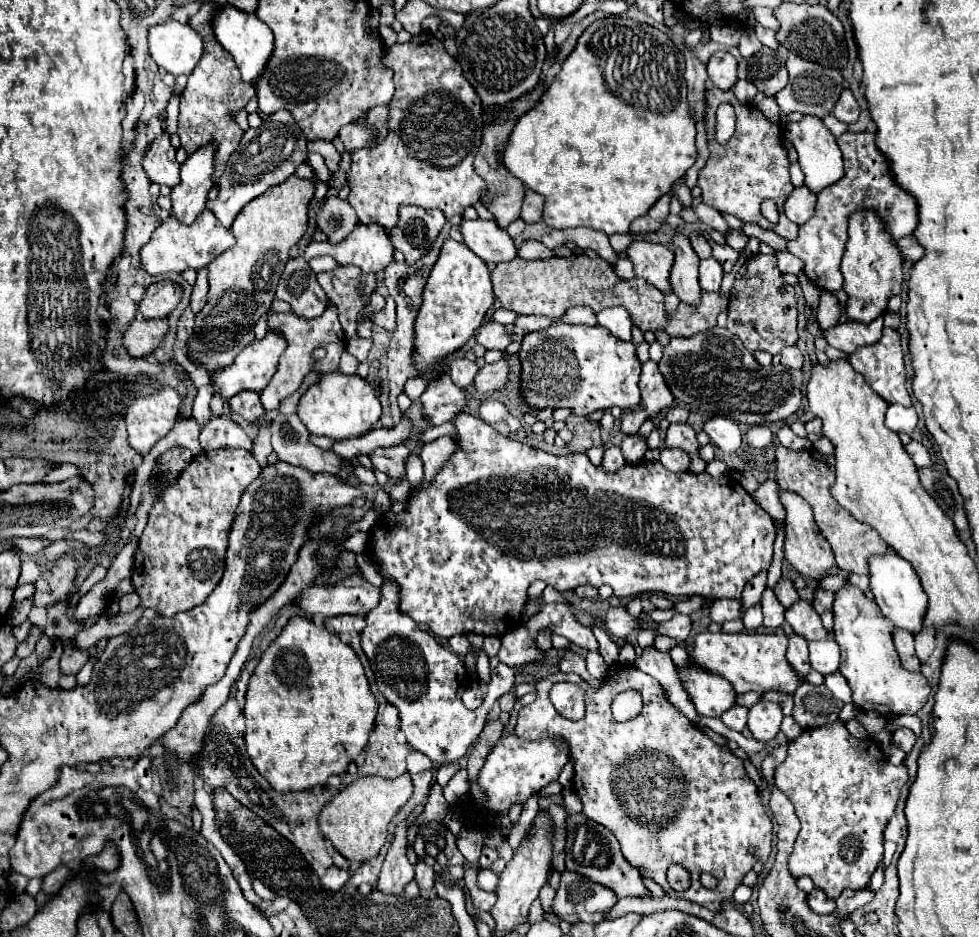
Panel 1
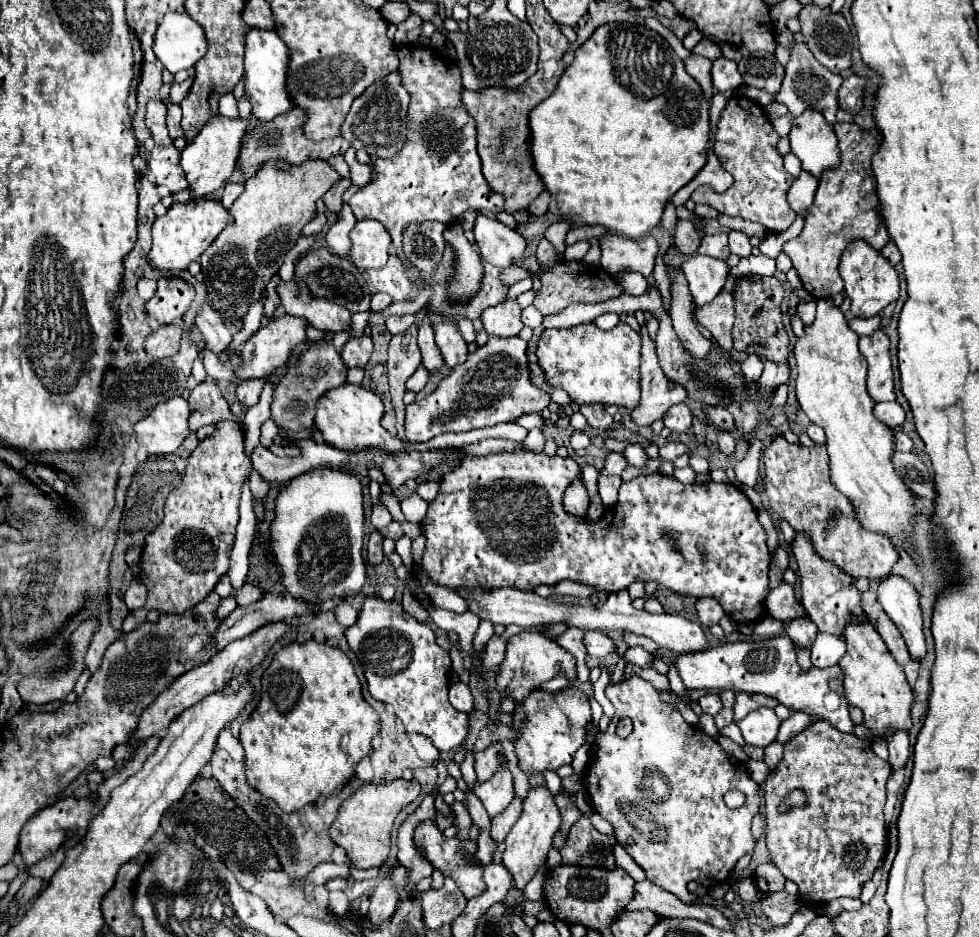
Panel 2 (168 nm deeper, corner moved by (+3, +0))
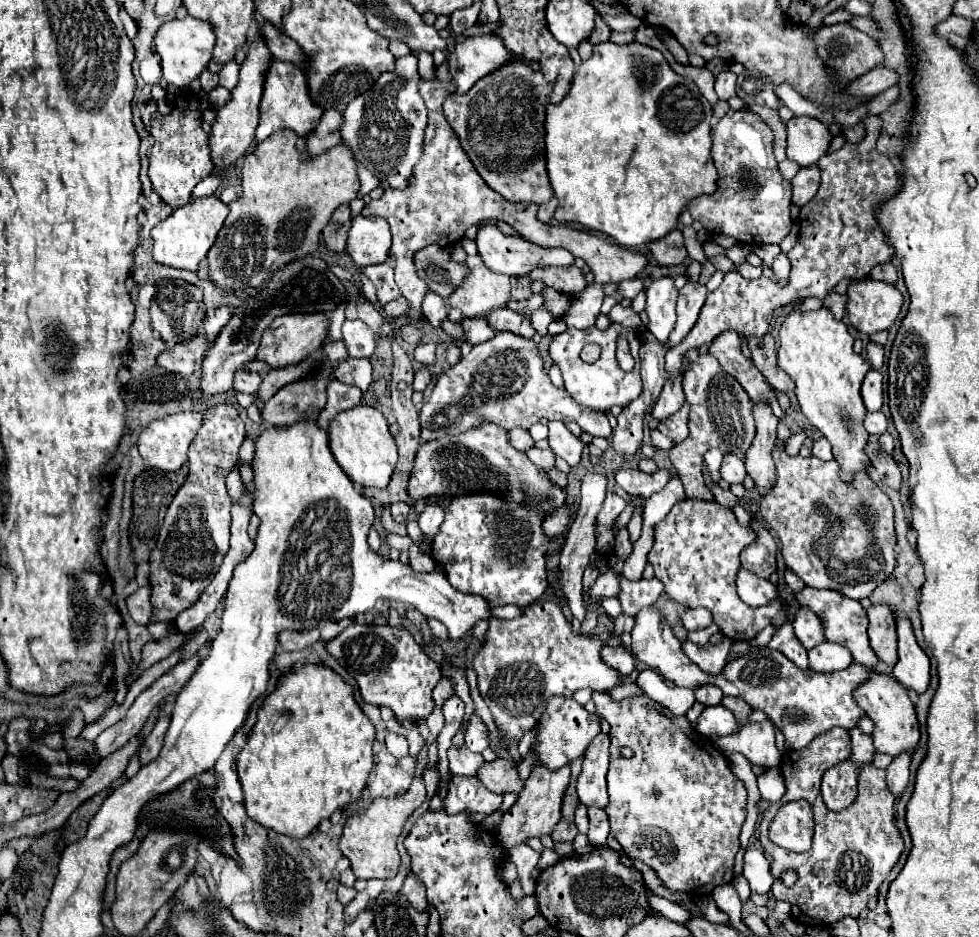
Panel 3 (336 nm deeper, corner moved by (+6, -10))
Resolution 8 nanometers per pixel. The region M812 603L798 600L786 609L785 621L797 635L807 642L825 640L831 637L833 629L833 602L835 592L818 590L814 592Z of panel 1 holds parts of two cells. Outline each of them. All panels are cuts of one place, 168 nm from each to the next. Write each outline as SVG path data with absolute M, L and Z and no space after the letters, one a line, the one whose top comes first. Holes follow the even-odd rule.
M818 590L814 592L815 595L812 601L812 607L822 620L822 625L831 633L833 629L833 602L835 592Z
M798 600L792 607L786 609L785 621L792 626L795 634L801 635L807 642L831 637L829 631L822 625L818 613L807 601Z

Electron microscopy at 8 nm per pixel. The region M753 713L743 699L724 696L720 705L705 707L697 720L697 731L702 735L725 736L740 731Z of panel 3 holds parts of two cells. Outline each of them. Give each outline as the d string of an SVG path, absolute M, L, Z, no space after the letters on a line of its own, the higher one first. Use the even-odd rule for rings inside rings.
M724 696L721 705L732 711L734 718L741 725L747 723L751 713L753 713L752 707L748 703L736 697Z
M720 704L705 707L700 717L698 717L696 729L706 736L725 736L737 733L741 726L734 718L732 711Z

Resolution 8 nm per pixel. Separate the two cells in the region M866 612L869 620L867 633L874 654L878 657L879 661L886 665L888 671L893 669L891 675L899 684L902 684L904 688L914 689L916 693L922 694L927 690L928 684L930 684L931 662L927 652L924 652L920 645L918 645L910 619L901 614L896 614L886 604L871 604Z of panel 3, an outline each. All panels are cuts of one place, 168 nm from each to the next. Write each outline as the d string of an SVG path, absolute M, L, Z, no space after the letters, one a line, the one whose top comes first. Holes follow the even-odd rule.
M871 604L866 612L869 620L867 633L871 649L890 671L898 661L896 613L886 604Z
M895 614L898 661L892 677L904 688L922 694L930 684L930 661L927 652L918 645L912 623L908 617Z

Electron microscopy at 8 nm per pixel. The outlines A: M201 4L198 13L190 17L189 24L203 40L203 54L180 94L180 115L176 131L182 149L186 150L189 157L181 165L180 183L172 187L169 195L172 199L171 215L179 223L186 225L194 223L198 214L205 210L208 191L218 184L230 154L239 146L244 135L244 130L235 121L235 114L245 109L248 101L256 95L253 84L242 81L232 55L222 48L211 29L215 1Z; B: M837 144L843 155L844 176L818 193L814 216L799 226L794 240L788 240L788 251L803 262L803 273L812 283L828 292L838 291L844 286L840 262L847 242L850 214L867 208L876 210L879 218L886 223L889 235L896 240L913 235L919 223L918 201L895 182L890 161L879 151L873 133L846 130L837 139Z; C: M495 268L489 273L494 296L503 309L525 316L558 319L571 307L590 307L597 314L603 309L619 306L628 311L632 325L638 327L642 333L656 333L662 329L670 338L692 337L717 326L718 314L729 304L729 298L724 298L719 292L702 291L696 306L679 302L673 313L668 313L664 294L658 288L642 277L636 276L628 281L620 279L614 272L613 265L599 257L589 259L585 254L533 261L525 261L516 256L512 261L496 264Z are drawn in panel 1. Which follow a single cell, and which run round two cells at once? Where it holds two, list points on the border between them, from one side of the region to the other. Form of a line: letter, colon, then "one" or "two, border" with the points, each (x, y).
A: two, border (188, 155), (206, 144), (214, 147), (210, 178), (215, 185)
B: one
C: one

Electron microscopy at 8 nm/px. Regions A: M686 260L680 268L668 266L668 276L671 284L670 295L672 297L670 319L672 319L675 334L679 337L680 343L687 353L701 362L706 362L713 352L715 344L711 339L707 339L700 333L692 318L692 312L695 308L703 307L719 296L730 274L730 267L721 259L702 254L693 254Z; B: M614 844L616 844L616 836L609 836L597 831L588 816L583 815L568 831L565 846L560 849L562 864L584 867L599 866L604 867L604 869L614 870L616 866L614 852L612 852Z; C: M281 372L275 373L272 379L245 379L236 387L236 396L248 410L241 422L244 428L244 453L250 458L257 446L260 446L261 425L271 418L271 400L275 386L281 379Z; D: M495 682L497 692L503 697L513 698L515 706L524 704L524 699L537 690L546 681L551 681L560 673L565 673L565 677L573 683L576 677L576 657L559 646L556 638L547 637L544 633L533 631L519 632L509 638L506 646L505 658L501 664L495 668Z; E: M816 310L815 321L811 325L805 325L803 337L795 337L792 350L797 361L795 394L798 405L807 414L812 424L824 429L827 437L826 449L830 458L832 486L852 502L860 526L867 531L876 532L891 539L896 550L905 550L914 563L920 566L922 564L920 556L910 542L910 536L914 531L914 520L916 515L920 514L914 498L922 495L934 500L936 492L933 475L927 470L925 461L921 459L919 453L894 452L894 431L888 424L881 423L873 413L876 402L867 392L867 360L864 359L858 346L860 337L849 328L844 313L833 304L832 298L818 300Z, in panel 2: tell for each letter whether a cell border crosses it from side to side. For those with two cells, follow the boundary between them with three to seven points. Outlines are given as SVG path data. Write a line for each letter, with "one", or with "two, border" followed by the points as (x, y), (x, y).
A: two, border (681, 267), (681, 272), (687, 283), (687, 290), (696, 307)
B: one
C: two, border (269, 379), (262, 388), (257, 402), (248, 408)
D: one
E: two, border (893, 451), (891, 462), (894, 470), (915, 496)

